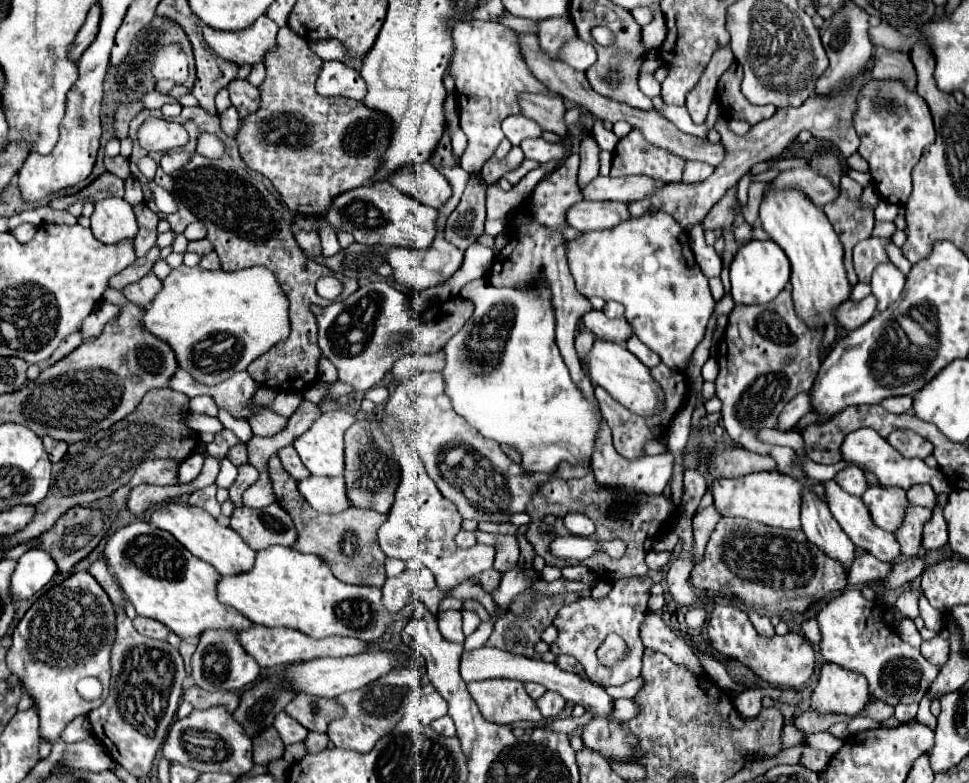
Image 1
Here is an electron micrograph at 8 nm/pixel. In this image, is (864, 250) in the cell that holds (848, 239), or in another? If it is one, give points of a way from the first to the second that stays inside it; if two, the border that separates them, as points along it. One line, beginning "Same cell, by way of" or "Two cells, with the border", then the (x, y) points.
Two cells, with the border (858, 282), (853, 265), (852, 252), (859, 241), (872, 237)

